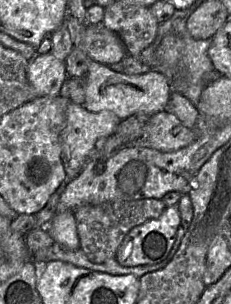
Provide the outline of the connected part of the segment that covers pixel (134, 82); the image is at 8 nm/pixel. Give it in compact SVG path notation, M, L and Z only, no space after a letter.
M90 59L85 75L86 90L83 106L90 112L110 111L121 120L134 115L153 115L167 107L172 86L161 72L150 70L140 75L127 75L112 71L109 66Z

